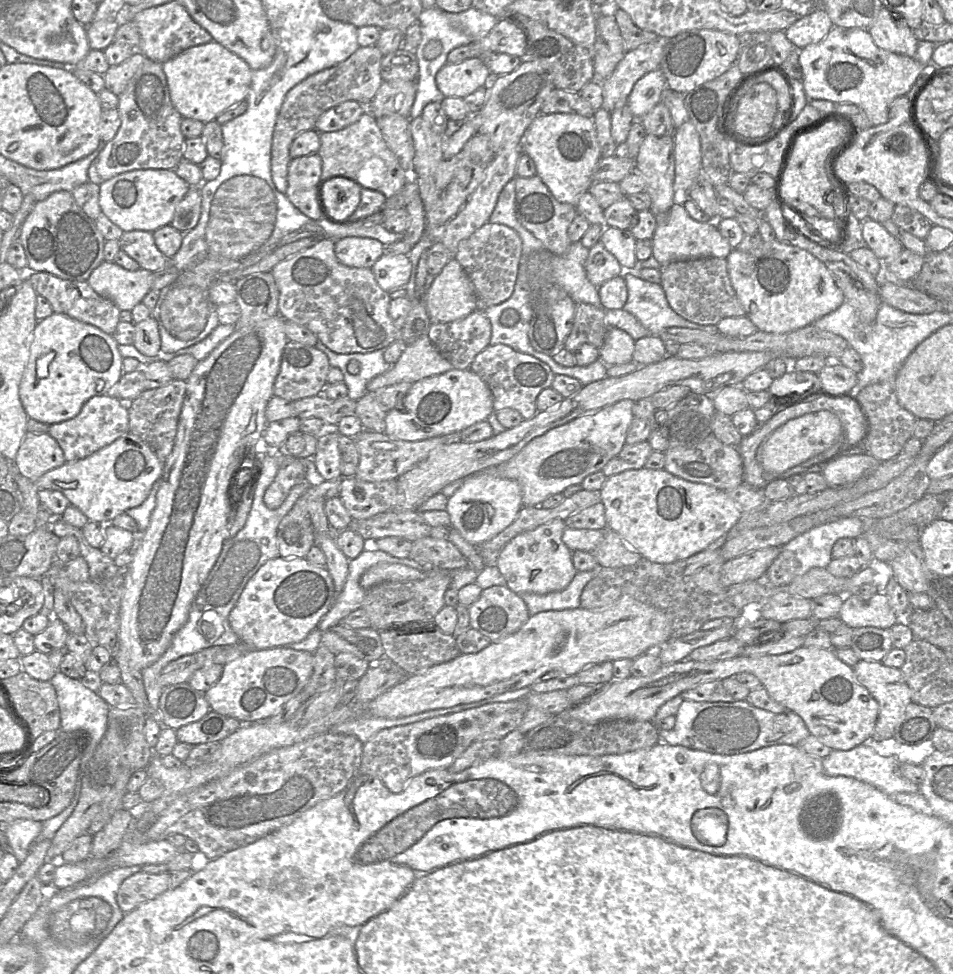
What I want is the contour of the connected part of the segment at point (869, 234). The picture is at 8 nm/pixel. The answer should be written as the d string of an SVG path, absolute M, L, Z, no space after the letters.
M866 219L862 222L862 236L867 247L884 263L898 256L904 249L881 223Z

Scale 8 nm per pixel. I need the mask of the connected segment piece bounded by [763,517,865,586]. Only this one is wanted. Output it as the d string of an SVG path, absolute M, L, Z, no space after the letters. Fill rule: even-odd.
M843 517L816 526L781 546L778 557L767 569L763 580L771 586L782 586L791 583L812 568L827 568L833 559L832 548L835 542L841 538L856 539L862 536L864 531L865 521L860 517Z

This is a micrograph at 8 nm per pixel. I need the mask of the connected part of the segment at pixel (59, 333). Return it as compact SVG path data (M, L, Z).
M53 312L38 321L30 356L19 385L19 397L29 418L53 425L74 418L94 396L106 395L123 374L123 357L112 335Z

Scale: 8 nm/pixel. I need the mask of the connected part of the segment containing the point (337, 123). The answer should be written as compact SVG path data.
M349 100L325 111L316 121L315 130L319 133L341 130L359 120L366 106Z

